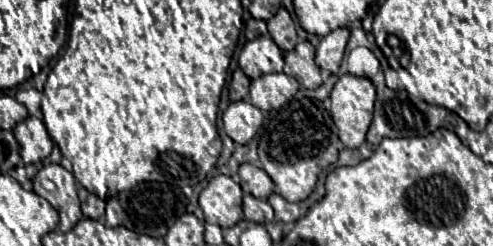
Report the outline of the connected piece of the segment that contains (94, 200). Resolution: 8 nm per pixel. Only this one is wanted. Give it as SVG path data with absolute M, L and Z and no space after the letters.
M84 186L78 188L78 196L80 196L80 202L82 202L82 212L84 216L92 218L92 220L98 220L100 216L104 216L106 202L100 200L96 194L88 192Z

